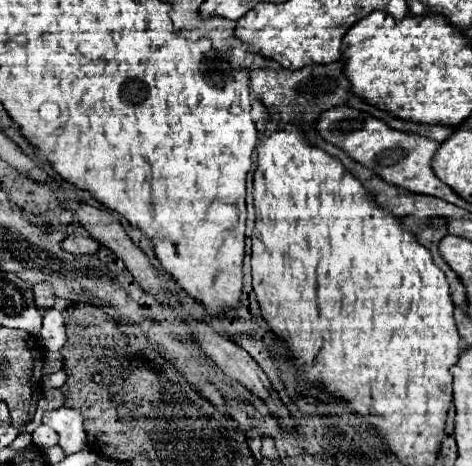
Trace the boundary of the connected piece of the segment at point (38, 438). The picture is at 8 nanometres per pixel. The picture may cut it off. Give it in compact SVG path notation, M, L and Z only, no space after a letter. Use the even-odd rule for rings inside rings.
M39 425L35 431L33 431L33 443L35 445L41 445L41 447L53 447L53 445L57 445L57 441L59 441L59 437L57 437L57 433L51 429L51 427L47 427L47 425Z

